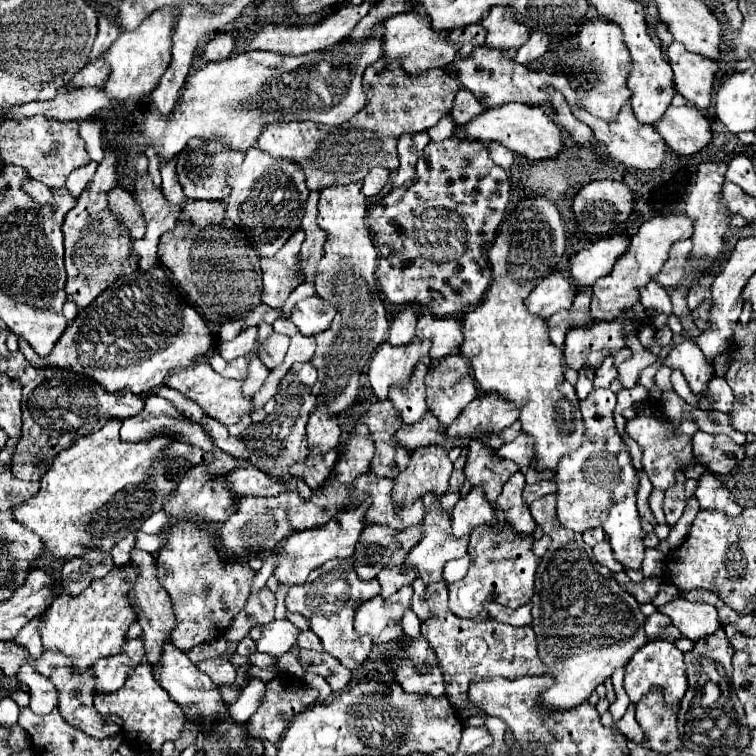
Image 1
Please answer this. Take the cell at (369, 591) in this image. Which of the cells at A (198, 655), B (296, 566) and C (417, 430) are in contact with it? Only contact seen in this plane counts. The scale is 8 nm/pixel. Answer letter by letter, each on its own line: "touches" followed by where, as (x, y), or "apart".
A: apart
B: touches (319, 567)
C: apart

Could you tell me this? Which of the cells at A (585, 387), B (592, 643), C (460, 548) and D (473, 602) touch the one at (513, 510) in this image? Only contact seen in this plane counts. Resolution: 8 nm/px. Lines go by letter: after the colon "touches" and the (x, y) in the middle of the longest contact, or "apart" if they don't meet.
A: apart
B: touches (531, 514)
C: apart
D: touches (513, 528)

